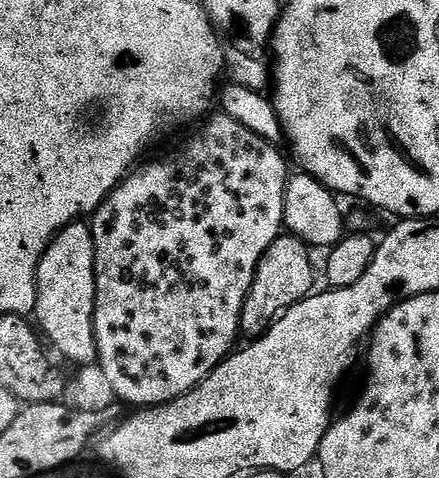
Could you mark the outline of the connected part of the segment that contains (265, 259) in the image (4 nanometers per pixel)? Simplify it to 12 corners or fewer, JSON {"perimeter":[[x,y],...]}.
{"perimeter":[[288,232],[259,260],[241,330],[261,337],[314,293],[310,247]]}

